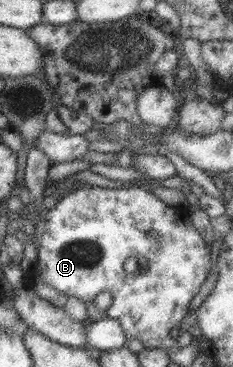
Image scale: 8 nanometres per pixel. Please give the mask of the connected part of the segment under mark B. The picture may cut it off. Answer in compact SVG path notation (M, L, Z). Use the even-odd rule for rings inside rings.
M79 181L75 189L63 195L51 209L42 211L39 214L38 220L34 224L33 238L39 245L36 254L37 261L35 261L34 264L45 284L49 284L49 286L55 288L59 293L62 292L67 296L74 296L78 300L81 300L83 304L85 304L88 321L95 322L103 318L113 318L113 320L117 320L126 339L136 339L141 342L141 345L145 348L165 350L169 348L167 338L171 338L170 331L177 328L179 322L181 322L181 318L187 314L188 305L193 296L197 294L199 286L201 286L202 282L207 278L209 266L211 266L209 262L209 258L211 258L210 246L204 243L201 235L190 225L186 218L184 207L167 205L156 197L155 194L152 194L148 190L143 190L143 187L138 187L135 184L130 184L126 188L111 189L101 188ZM99 292L109 292L113 298L111 304L109 304L109 308L101 311L96 310L95 304L93 304L95 296L97 296Z

